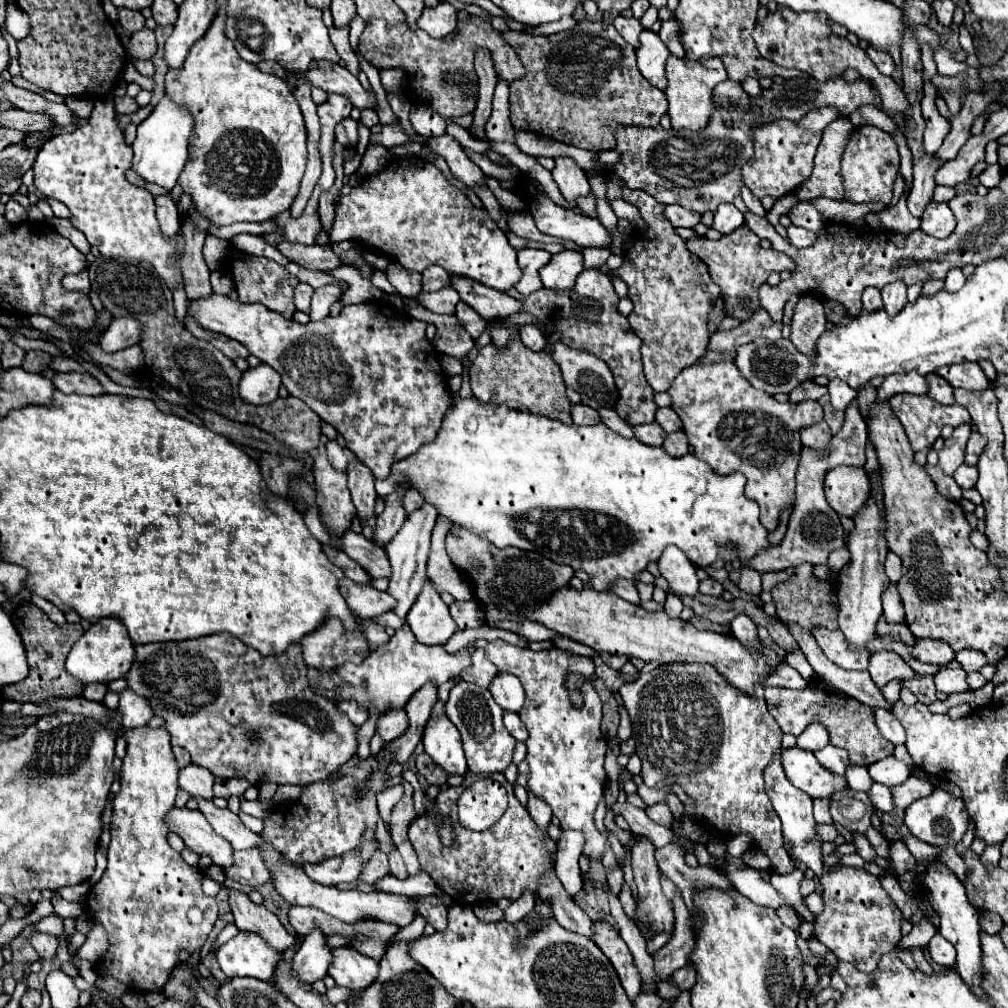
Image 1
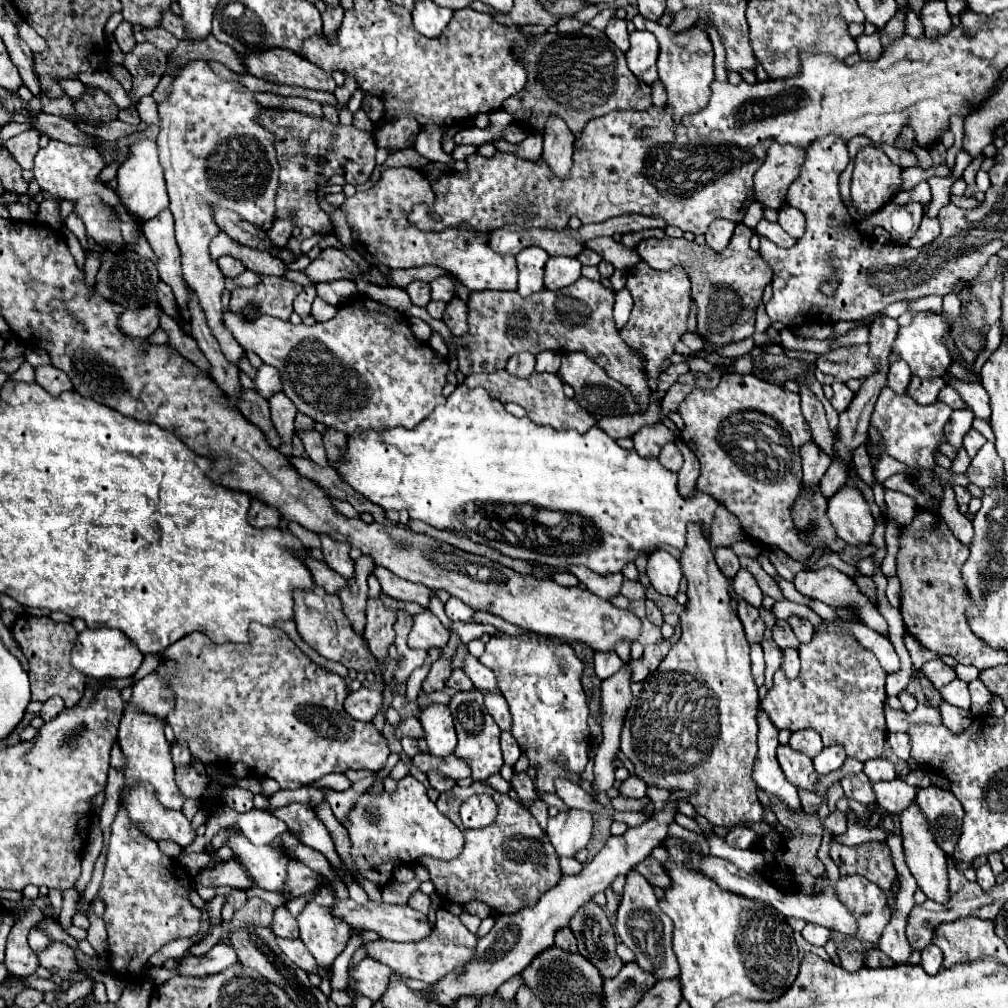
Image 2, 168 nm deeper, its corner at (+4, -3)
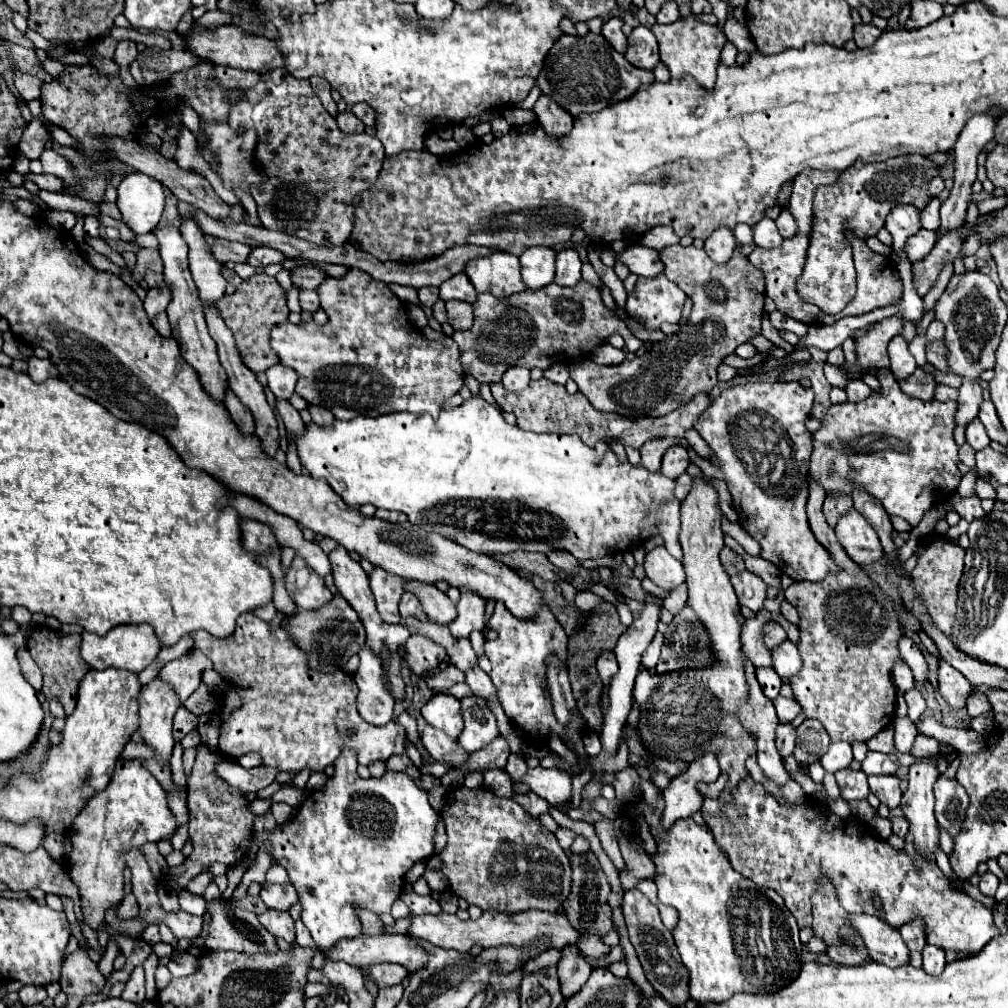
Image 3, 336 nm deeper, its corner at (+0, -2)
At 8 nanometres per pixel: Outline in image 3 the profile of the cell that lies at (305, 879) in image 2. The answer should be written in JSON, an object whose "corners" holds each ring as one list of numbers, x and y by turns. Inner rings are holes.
{"corners":[[284,883,284,885,264,885,260,891,262,901,270,907,270,909,280,909,286,911,290,909,298,897,296,897,296,889,292,883]]}

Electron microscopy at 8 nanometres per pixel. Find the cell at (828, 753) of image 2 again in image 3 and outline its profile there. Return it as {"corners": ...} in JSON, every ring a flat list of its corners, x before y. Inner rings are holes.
{"corners":[[846,741,832,743,828,753,820,759,826,773,836,773,840,769,846,769,852,763,852,747]]}

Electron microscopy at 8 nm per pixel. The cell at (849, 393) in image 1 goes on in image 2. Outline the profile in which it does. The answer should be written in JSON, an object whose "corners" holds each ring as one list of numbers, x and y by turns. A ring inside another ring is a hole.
{"corners":[[834,382,834,384,832,384,832,388,834,388,832,406,834,406,834,410,836,410,836,412,844,412,844,410,850,406,850,402,852,402,854,392,852,392,846,384,842,384,842,382]]}

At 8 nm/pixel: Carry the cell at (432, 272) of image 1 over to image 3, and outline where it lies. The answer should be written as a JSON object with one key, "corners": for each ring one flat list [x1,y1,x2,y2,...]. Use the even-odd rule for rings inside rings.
{"corners":[[458,273,454,277,450,277,448,281,444,281,440,285,440,299,448,301,448,299,460,299,460,301,468,301,474,303,476,301,476,289,470,283,470,279,466,277,466,273]]}

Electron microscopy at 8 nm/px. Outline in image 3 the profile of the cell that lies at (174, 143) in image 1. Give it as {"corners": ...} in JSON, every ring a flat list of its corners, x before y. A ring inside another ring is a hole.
{"corners":[[130,173,118,185,118,209,134,233,150,233,164,211,164,189,160,181,144,173]]}

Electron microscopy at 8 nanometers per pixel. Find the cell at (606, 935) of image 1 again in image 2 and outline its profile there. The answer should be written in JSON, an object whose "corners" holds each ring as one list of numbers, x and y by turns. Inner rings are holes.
{"corners":[[586,902,570,918,570,930,578,940,578,952,588,958,604,978,614,978,624,966,616,956,612,924,596,902]]}

